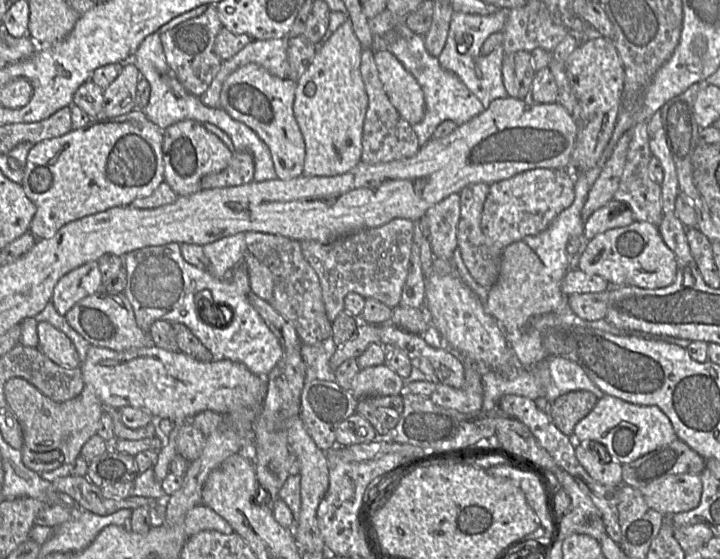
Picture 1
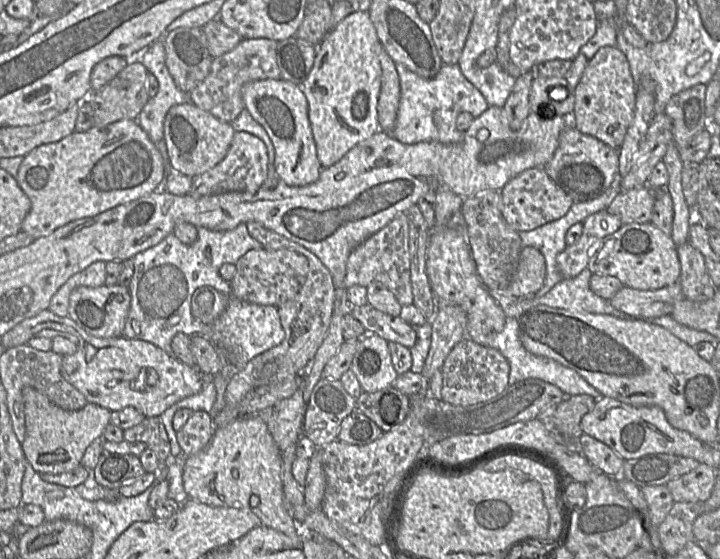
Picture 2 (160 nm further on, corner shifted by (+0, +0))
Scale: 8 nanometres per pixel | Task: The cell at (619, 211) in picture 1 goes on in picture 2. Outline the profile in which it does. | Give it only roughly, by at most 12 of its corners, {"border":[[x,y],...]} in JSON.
{"border":[[644,185],[621,191],[606,211],[623,224],[650,223],[655,196]]}

